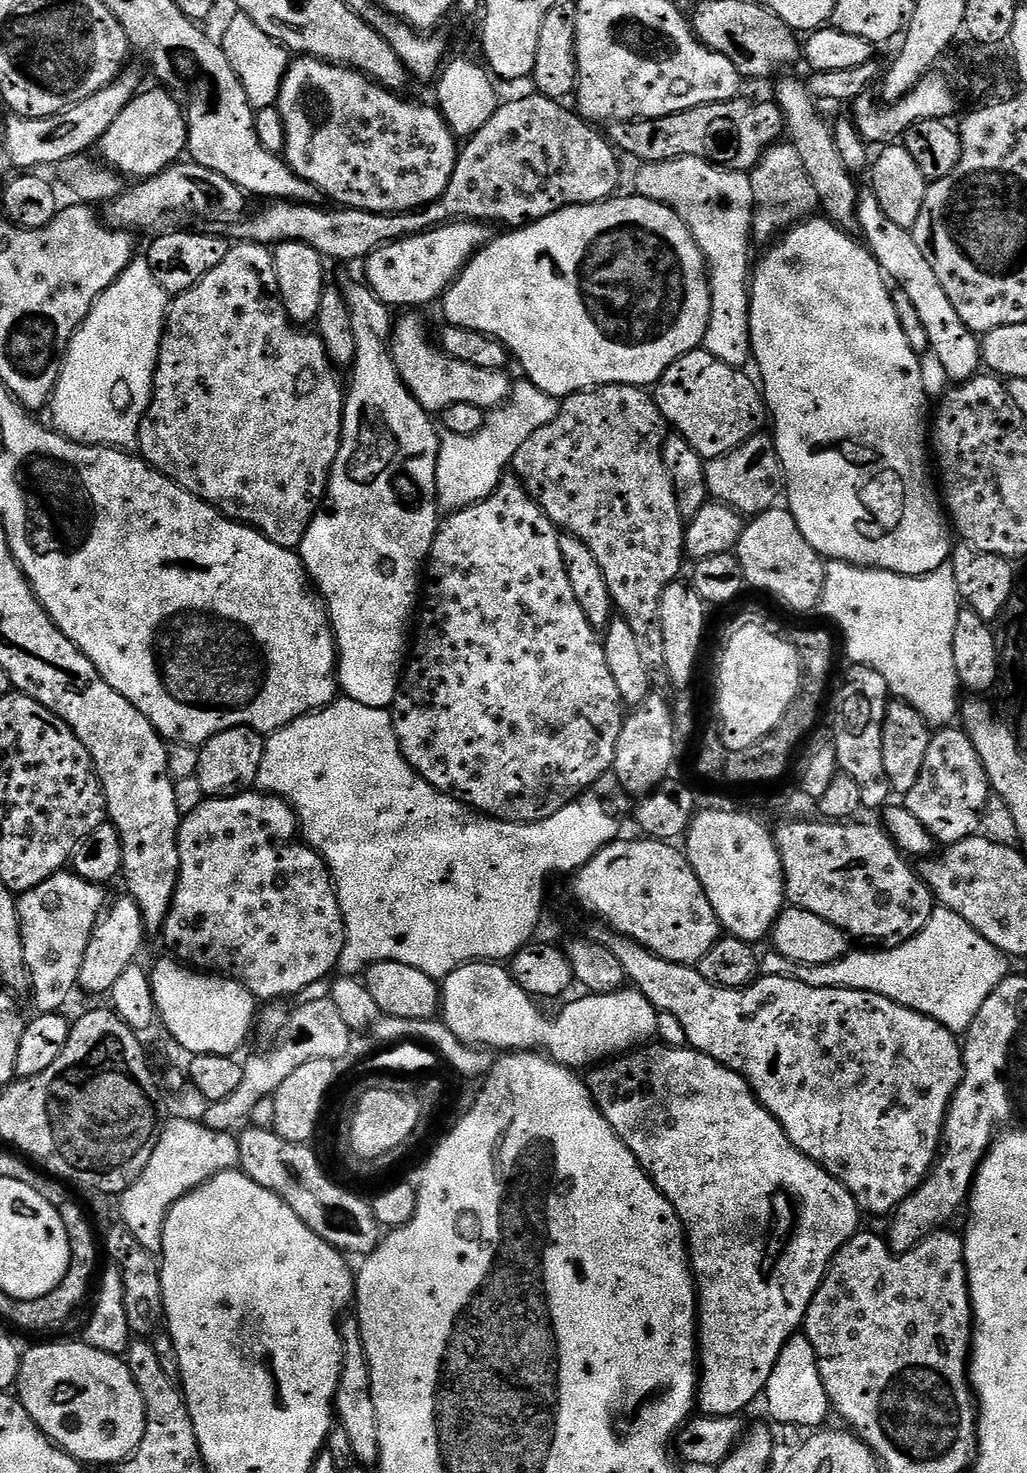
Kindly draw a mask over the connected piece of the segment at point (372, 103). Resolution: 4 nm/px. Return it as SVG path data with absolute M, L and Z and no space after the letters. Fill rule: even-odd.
M297 55L288 65L285 76L281 80L280 93L277 96L274 107L282 114L282 122L286 130L286 142L284 143L283 157L290 167L306 182L318 186L329 201L345 208L361 208L371 212L415 212L418 208L424 208L433 204L446 190L450 178L454 174L454 166L458 155L458 140L448 129L439 107L428 104L411 104L403 100L403 95L391 92L377 84L375 80L369 80L363 72L357 72L355 68L346 68L343 64L329 64L327 60L318 60L315 56Z

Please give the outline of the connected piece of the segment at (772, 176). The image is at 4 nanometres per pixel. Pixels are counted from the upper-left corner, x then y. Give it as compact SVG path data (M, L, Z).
M791 142L770 145L748 176L754 190L752 203L752 240L768 246L784 235L789 228L803 224L819 209L820 199L806 175L806 166L798 158L798 150Z

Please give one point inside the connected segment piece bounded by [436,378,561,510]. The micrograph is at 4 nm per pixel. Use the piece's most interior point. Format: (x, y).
(469, 468)

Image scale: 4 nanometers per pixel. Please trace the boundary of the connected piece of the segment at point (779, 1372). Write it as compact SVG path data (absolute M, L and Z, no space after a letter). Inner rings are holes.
M794 1335L788 1339L786 1346L782 1346L782 1354L778 1354L778 1362L774 1362L770 1382L764 1387L763 1399L768 1400L768 1412L777 1425L793 1424L796 1428L816 1430L830 1416L826 1386L822 1386L822 1374L818 1370L818 1358L807 1336Z

